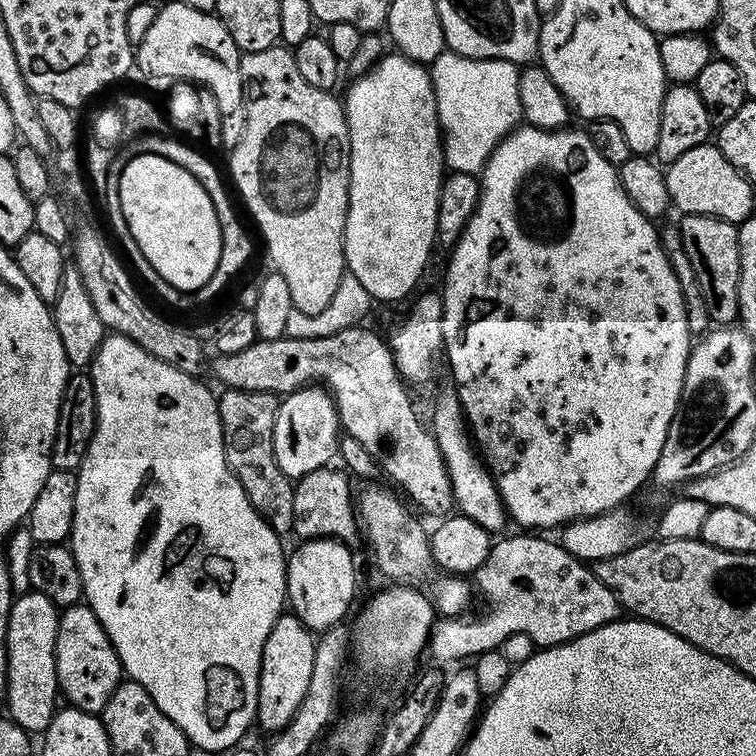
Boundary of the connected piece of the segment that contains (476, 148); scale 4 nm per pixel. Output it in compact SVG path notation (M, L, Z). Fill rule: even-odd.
M446 50L430 65L445 167L468 175L481 173L490 153L523 116L518 100L519 67L509 60L470 59Z

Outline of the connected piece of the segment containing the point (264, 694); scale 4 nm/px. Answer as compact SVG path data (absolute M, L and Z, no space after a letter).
M282 614L274 622L269 637L266 638L261 654L261 670L258 678L257 725L275 734L283 730L294 718L306 690L310 690L310 678L314 674L314 654L316 640L312 629L305 626L295 614Z

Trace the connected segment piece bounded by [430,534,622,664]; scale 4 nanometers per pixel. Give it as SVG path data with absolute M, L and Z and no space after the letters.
M520 534L524 536L508 536L505 540L497 539L493 543L492 549L488 551L488 557L486 562L482 562L482 566L474 574L474 584L480 592L484 595L485 600L488 602L488 609L485 610L481 616L472 616L473 614L465 614L459 618L444 618L439 621L433 627L432 634L430 637L430 656L437 660L440 664L448 664L451 660L460 660L456 662L464 662L464 660L469 656L469 658L475 658L483 654L486 651L494 651L499 649L502 642L506 642L506 638L510 634L530 634L530 638L535 642L537 649L542 648L553 648L559 644L569 644L574 638L578 638L582 634L586 634L590 630L594 630L598 626L610 623L611 620L617 619L621 615L622 605L619 600L617 600L616 595L605 586L605 584L596 577L595 571L585 561L574 558L567 550L561 546L555 539L547 540L547 535L540 534Z

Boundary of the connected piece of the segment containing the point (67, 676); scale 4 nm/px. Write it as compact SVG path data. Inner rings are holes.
M81 602L63 609L58 622L56 643L56 686L61 697L69 705L83 712L103 713L110 694L122 679L120 659L102 626L98 614L94 614L87 602Z

